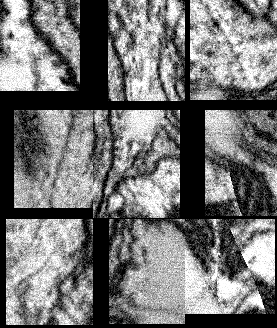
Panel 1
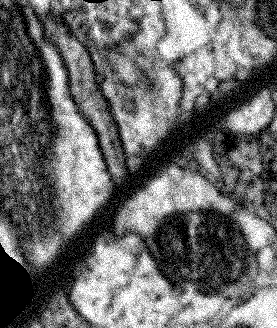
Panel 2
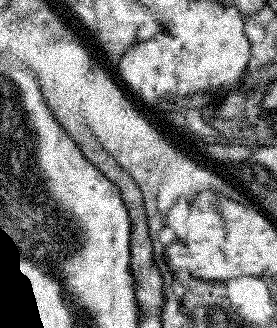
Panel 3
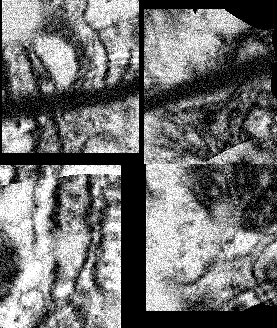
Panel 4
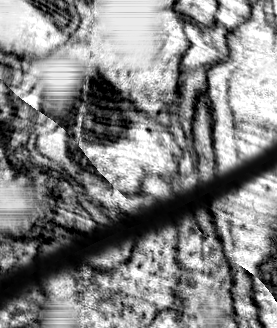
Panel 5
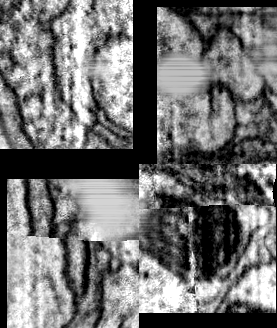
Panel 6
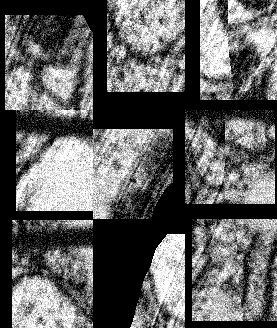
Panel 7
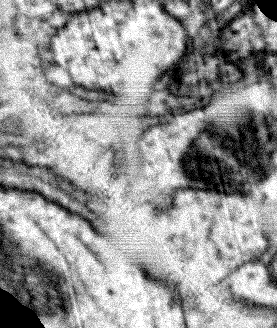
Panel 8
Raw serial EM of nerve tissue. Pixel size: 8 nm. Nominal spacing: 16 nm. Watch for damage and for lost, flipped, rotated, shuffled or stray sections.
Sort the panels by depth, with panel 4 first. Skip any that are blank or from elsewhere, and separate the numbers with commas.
4, 3, 2, 8, 1, 7, 6, 5

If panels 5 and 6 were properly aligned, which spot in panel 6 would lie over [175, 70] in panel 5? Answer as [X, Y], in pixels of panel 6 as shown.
[105, 304]

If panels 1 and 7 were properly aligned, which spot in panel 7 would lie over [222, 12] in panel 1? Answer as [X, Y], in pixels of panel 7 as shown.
[131, 28]

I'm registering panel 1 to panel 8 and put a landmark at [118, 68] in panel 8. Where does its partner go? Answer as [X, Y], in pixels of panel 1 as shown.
[203, 56]

